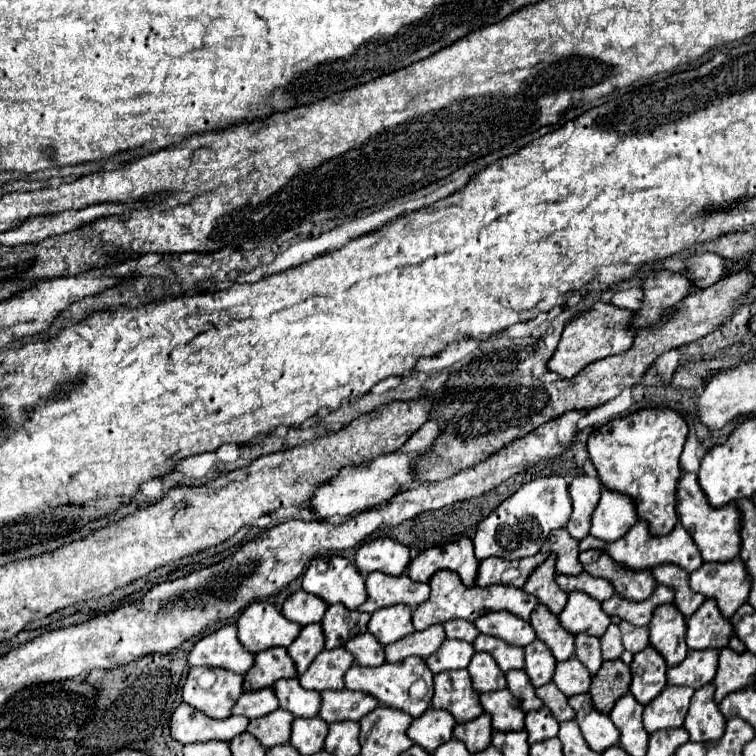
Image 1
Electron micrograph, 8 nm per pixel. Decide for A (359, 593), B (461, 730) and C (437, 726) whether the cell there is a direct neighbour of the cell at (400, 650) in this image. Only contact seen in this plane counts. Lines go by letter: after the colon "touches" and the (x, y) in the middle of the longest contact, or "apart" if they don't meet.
A: apart
B: apart
C: apart

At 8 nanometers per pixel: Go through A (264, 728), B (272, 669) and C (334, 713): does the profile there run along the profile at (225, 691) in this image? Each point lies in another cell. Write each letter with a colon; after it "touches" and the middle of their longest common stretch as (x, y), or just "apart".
A: apart
B: touches (242, 683)
C: apart

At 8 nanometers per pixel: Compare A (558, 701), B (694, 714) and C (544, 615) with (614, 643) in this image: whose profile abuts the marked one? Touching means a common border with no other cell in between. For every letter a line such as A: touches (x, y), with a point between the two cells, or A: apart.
A: apart
B: apart
C: apart

